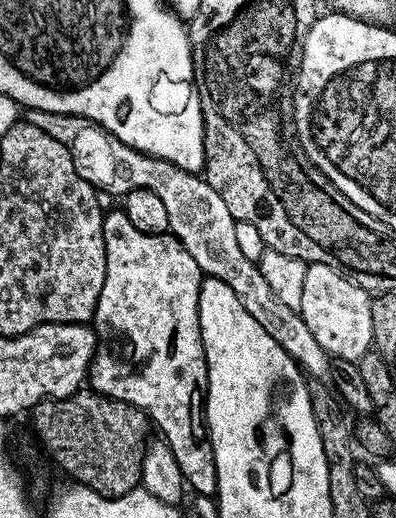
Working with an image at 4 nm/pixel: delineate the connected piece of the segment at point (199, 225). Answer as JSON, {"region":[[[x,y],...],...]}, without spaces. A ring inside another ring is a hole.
{"region":[[[30,109],[25,116],[26,123],[37,126],[49,134],[49,138],[57,138],[61,146],[69,150],[73,158],[73,166],[85,182],[89,182],[100,193],[122,198],[129,190],[153,190],[157,198],[169,213],[171,228],[187,228],[187,232],[178,233],[177,238],[193,254],[193,262],[197,262],[204,276],[221,278],[237,298],[241,298],[241,306],[257,318],[257,322],[289,354],[308,377],[327,378],[331,374],[332,359],[326,350],[313,338],[309,326],[305,326],[298,311],[285,302],[281,302],[269,290],[269,282],[259,273],[259,265],[245,258],[236,239],[236,221],[233,214],[225,207],[225,201],[217,195],[217,190],[209,186],[202,175],[186,172],[173,166],[167,160],[159,160],[156,156],[146,156],[133,146],[125,146],[113,134],[109,134],[100,124],[86,120],[73,114],[53,114],[45,110]]]}

